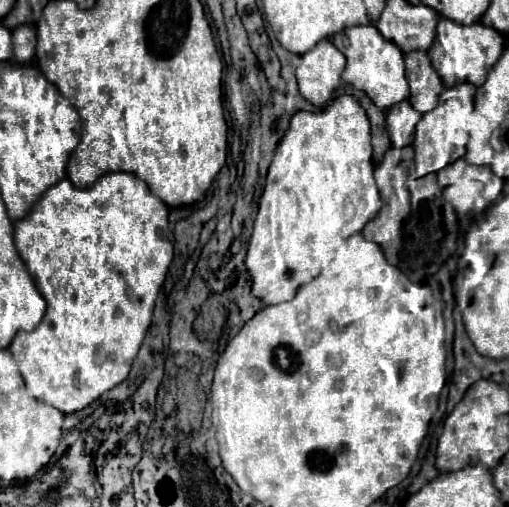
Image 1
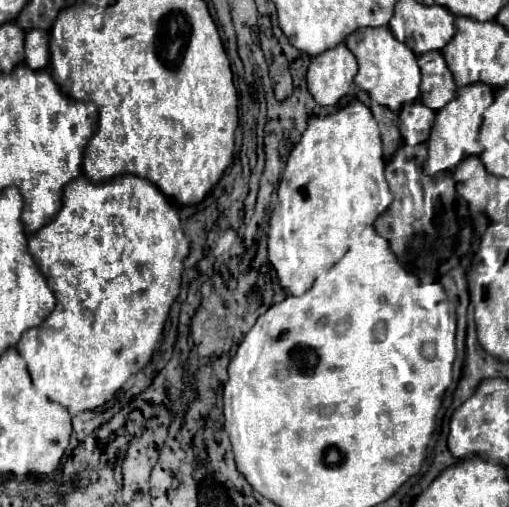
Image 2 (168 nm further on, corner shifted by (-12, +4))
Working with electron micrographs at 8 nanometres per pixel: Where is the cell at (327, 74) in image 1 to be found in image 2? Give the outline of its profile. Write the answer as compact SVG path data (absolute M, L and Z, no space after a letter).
M336 45L316 55L308 67L308 91L320 105L334 105L348 95L358 71L354 53L344 45Z

